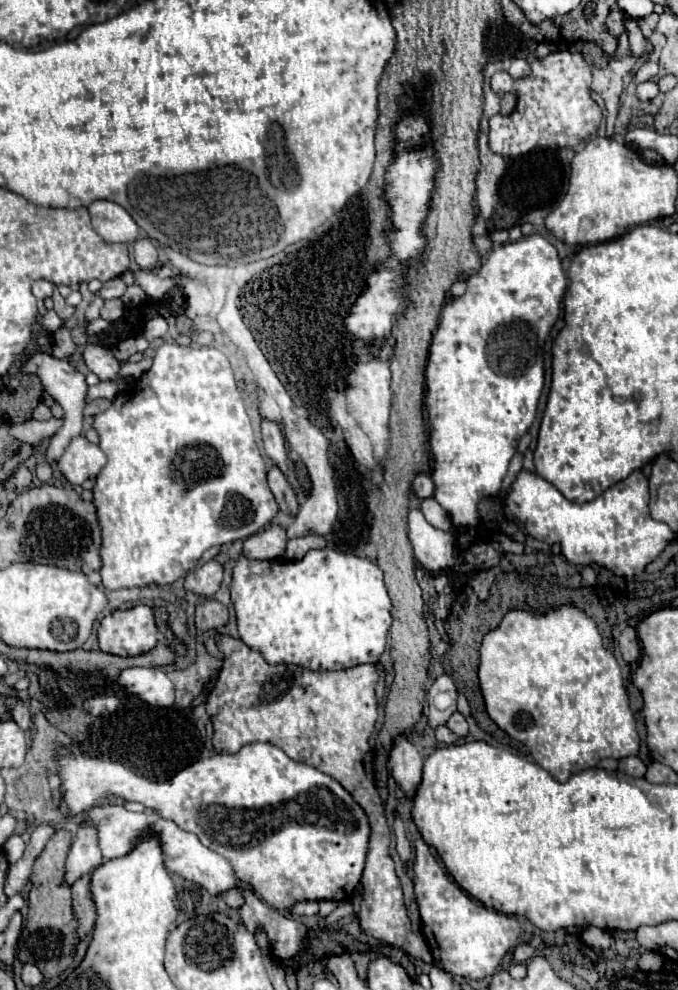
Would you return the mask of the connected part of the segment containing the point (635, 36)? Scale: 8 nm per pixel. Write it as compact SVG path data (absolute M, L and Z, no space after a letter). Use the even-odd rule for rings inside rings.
M626 21L626 29L628 29L628 37L630 37L630 51L634 57L648 57L652 53L652 45L644 39L638 23L634 21Z

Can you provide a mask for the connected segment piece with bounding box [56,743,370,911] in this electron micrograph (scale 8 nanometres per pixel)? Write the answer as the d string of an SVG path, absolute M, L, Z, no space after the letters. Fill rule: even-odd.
M250 743L234 755L214 755L210 759L196 761L194 765L182 769L182 773L174 775L172 781L164 783L148 781L116 761L72 751L64 753L64 747L56 749L56 757L60 761L58 777L62 781L68 815L90 811L108 797L138 801L156 811L160 817L174 821L180 829L198 835L206 847L226 857L236 877L250 885L262 901L278 911L288 911L298 901L348 899L362 877L370 835L368 819L362 807L336 779L314 769L312 765L290 759L282 749L270 743Z

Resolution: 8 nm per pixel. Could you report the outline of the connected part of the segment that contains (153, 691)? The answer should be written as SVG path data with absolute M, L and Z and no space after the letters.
M156 667L152 669L126 669L120 673L120 685L142 701L156 707L170 707L174 703L174 685L168 675Z

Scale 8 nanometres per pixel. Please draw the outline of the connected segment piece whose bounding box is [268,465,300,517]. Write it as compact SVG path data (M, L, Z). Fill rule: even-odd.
M276 465L270 467L268 485L270 485L270 489L272 489L272 493L274 493L274 497L276 497L278 505L280 505L280 511L294 517L298 513L298 509L300 509L300 503L296 499L296 493L294 493L288 477L284 475L284 471L280 467L276 467Z

